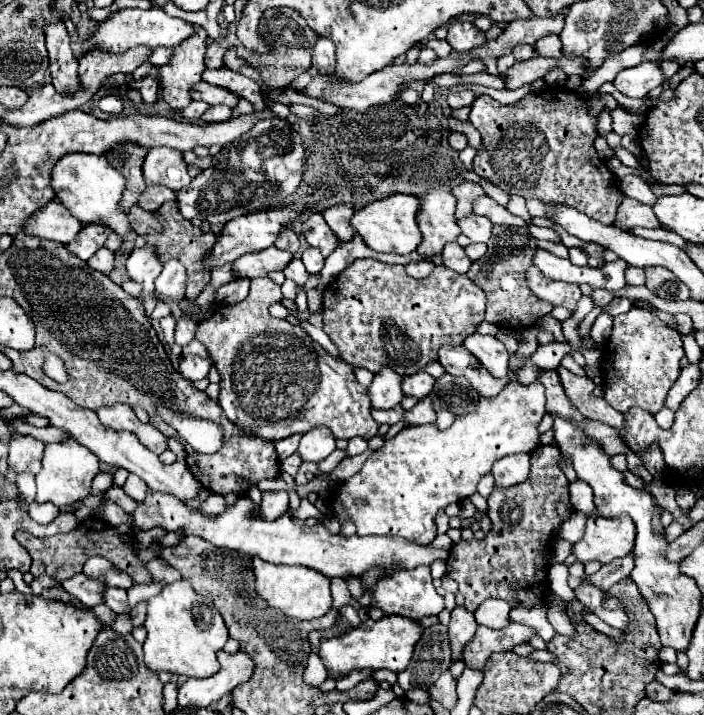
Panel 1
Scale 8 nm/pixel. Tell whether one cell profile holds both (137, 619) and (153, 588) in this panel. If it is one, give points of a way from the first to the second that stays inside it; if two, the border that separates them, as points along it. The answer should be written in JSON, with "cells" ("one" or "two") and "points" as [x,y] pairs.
{"cells":"two","points":[[128,612],[132,610],[134,606],[137,606],[140,602],[146,602]]}

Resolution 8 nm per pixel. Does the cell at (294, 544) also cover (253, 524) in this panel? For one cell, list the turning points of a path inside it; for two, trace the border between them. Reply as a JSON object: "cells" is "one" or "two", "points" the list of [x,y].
{"cells":"one","points":[[275,530]]}

